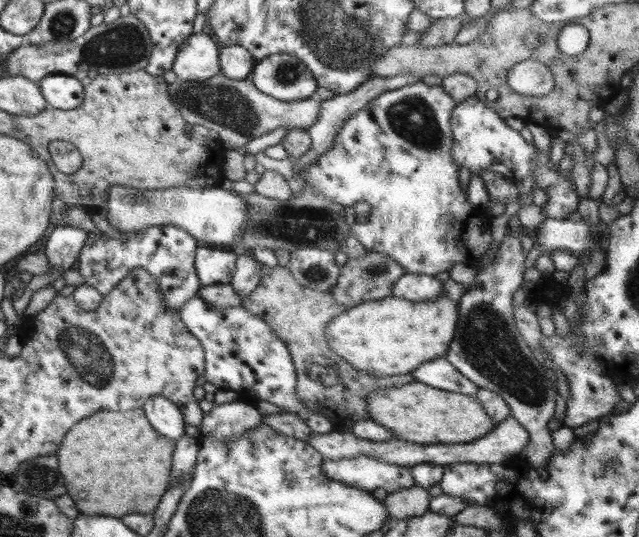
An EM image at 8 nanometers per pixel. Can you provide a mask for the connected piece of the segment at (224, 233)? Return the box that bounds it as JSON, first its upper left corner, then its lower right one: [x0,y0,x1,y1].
[100,185,247,247]

